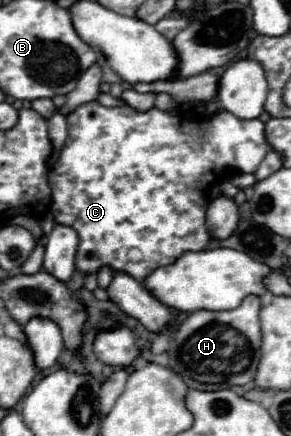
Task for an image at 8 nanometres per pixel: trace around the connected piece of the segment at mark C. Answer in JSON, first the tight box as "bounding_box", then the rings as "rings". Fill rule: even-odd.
{"bounding_box":[50,101,270,281],"rings":[[[88,101],[80,107],[76,107],[72,113],[66,115],[68,121],[68,137],[64,141],[64,147],[60,151],[58,163],[50,173],[50,185],[52,185],[52,217],[54,223],[58,225],[68,225],[72,229],[76,229],[78,233],[78,255],[76,255],[76,267],[82,275],[92,275],[98,273],[102,267],[110,267],[112,271],[120,271],[120,273],[128,273],[130,277],[136,277],[136,281],[142,281],[146,275],[150,275],[154,269],[168,265],[172,261],[176,261],[182,253],[186,251],[202,251],[206,249],[208,241],[210,241],[210,233],[206,229],[206,189],[210,185],[210,181],[216,179],[218,171],[244,171],[244,173],[254,173],[260,165],[260,161],[264,159],[264,155],[270,151],[270,145],[264,137],[264,123],[260,119],[238,119],[228,111],[218,111],[212,117],[204,117],[204,119],[190,119],[186,113],[176,113],[170,115],[166,111],[160,109],[150,109],[150,111],[134,111],[132,107],[124,105],[124,107],[102,107],[98,101]],[[132,251],[140,251],[140,259],[130,259]]]}

